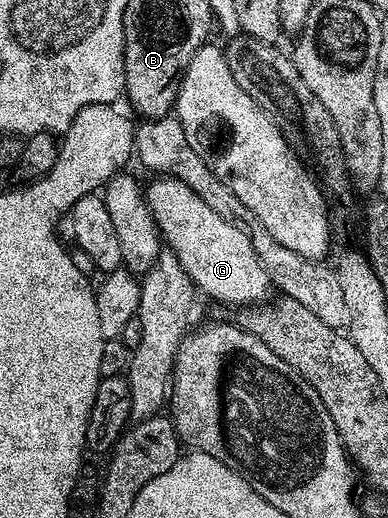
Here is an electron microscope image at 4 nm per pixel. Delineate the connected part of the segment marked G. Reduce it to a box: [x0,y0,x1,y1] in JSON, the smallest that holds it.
[144,176,272,306]

